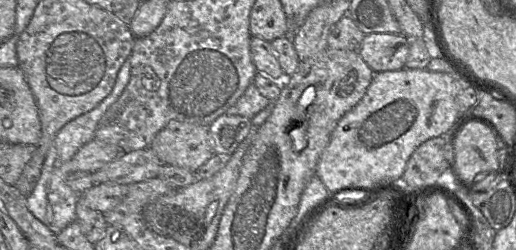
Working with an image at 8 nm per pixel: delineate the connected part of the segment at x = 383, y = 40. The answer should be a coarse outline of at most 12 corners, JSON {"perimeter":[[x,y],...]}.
{"perimeter":[[366,34],[360,55],[374,73],[405,67],[410,38]]}

